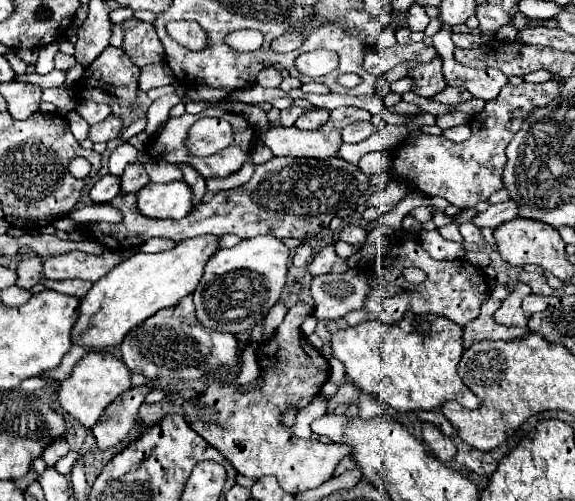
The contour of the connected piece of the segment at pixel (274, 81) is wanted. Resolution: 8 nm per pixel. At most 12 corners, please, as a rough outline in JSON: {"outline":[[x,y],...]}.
{"outline":[[265,67],[257,75],[263,87],[279,87],[283,77],[275,67]]}

